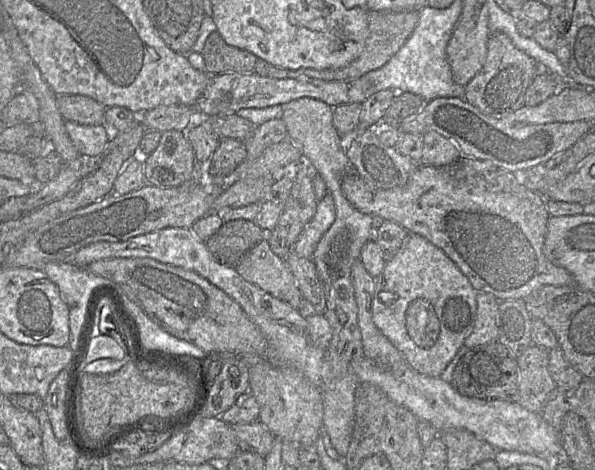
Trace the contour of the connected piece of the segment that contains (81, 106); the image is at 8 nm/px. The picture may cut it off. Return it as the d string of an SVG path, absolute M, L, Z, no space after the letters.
M58 95L57 104L65 121L81 125L102 125L107 107L84 95Z

